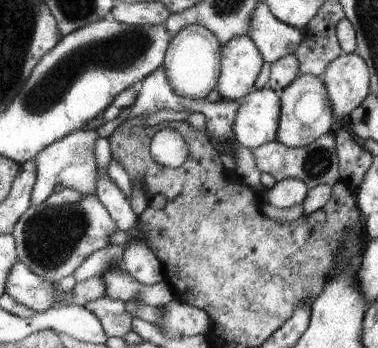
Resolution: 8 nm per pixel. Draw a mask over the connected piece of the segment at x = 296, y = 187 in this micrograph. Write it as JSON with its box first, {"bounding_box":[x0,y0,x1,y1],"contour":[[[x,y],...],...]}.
{"bounding_box":[262,178,308,208],"contour":[[[288,178],[277,181],[272,188],[262,192],[262,199],[264,204],[276,208],[296,207],[298,203],[304,203],[308,191],[308,187],[302,181],[296,178]]]}

